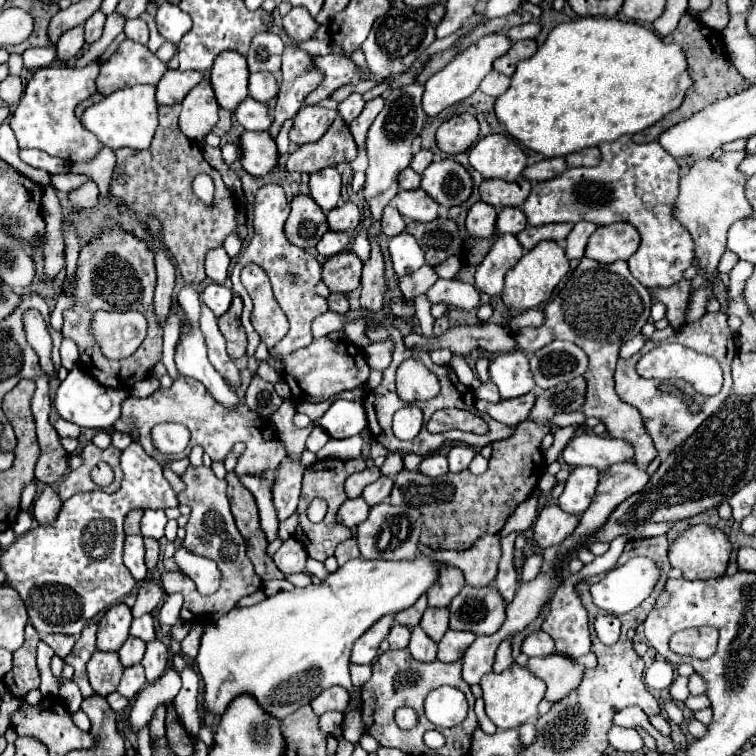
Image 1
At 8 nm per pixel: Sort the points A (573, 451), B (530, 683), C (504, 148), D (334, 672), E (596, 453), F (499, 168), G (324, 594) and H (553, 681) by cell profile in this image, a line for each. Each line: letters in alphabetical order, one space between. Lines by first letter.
A E
B
C F
D G
H

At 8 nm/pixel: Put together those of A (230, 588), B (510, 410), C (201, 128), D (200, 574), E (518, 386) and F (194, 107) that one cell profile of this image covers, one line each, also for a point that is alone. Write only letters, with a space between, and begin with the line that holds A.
A
B
C F
D
E

